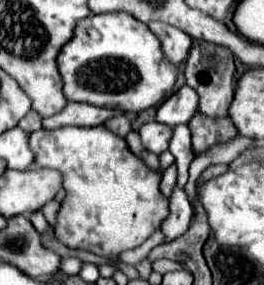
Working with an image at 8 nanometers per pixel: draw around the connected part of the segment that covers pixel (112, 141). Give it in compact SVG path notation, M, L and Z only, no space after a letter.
M59 127L53 131L39 129L29 135L29 147L35 153L39 167L57 169L63 175L65 199L57 213L55 235L71 249L85 249L105 259L117 259L121 251L139 247L149 239L169 215L169 199L161 195L159 183L163 171L149 169L137 155L133 155L123 137L111 133L107 127Z

